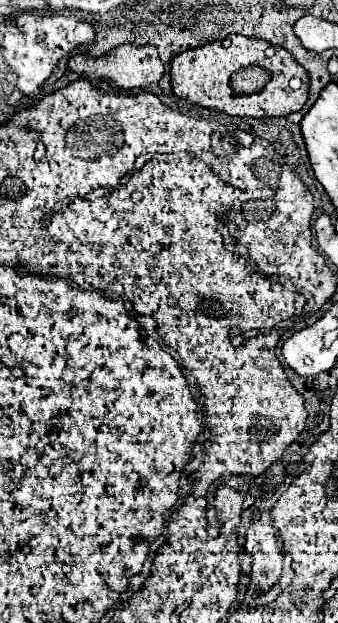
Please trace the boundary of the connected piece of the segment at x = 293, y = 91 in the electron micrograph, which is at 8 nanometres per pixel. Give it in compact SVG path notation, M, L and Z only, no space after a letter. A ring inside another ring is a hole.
M229 35L229 39L225 39L225 41L213 41L213 43L207 43L203 47L179 53L171 61L171 87L173 87L173 93L177 97L189 101L189 103L203 105L207 109L225 111L225 113L237 115L237 117L283 117L283 115L289 115L293 111L299 111L305 105L307 97L309 97L309 77L307 77L307 71L285 49L275 49L273 57L265 55L267 49L269 49L269 43L263 41L263 39L249 39L249 37L243 37L243 35ZM249 65L265 67L271 73L271 81L259 93L235 95L231 91L231 87L229 87L229 77L231 77L233 71L237 71L241 67L249 67Z

